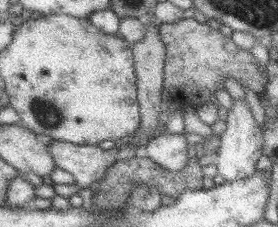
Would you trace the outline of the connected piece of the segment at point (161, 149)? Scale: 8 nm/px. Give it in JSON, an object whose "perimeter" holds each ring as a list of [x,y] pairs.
{"perimeter":[[[167,131],[155,135],[142,149],[142,153],[167,171],[181,171],[191,155],[187,151],[186,132],[171,134]]]}

